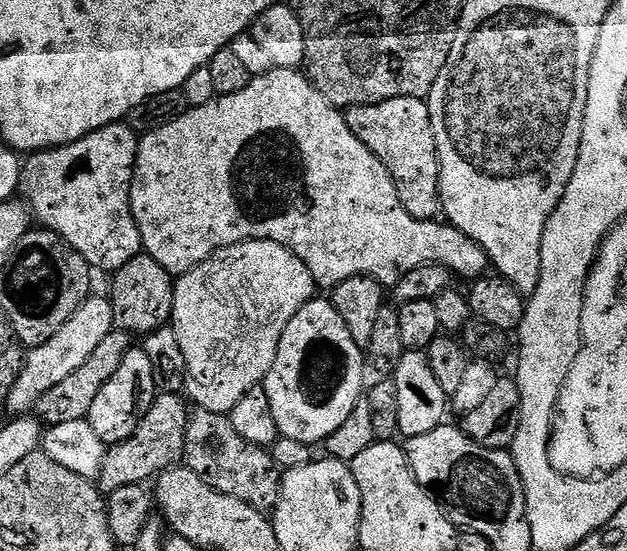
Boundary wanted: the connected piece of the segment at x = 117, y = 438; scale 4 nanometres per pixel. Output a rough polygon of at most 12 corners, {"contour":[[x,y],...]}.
{"contour":[[141,347],[121,359],[86,421],[104,445],[129,439],[156,396]]}

